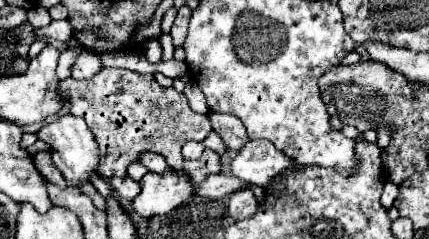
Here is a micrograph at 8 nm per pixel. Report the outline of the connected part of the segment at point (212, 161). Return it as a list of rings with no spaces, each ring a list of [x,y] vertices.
[[[102,68],[90,80],[62,80],[60,92],[68,98],[70,114],[86,120],[100,146],[98,174],[102,178],[126,176],[126,166],[136,162],[142,152],[164,154],[170,168],[184,170],[196,184],[204,182],[208,174],[220,172],[220,156],[210,148],[204,148],[204,154],[198,160],[184,160],[182,146],[188,140],[204,142],[212,130],[210,120],[208,116],[192,112],[184,94],[178,94],[174,88],[162,88],[152,74],[142,76],[132,70]]]

